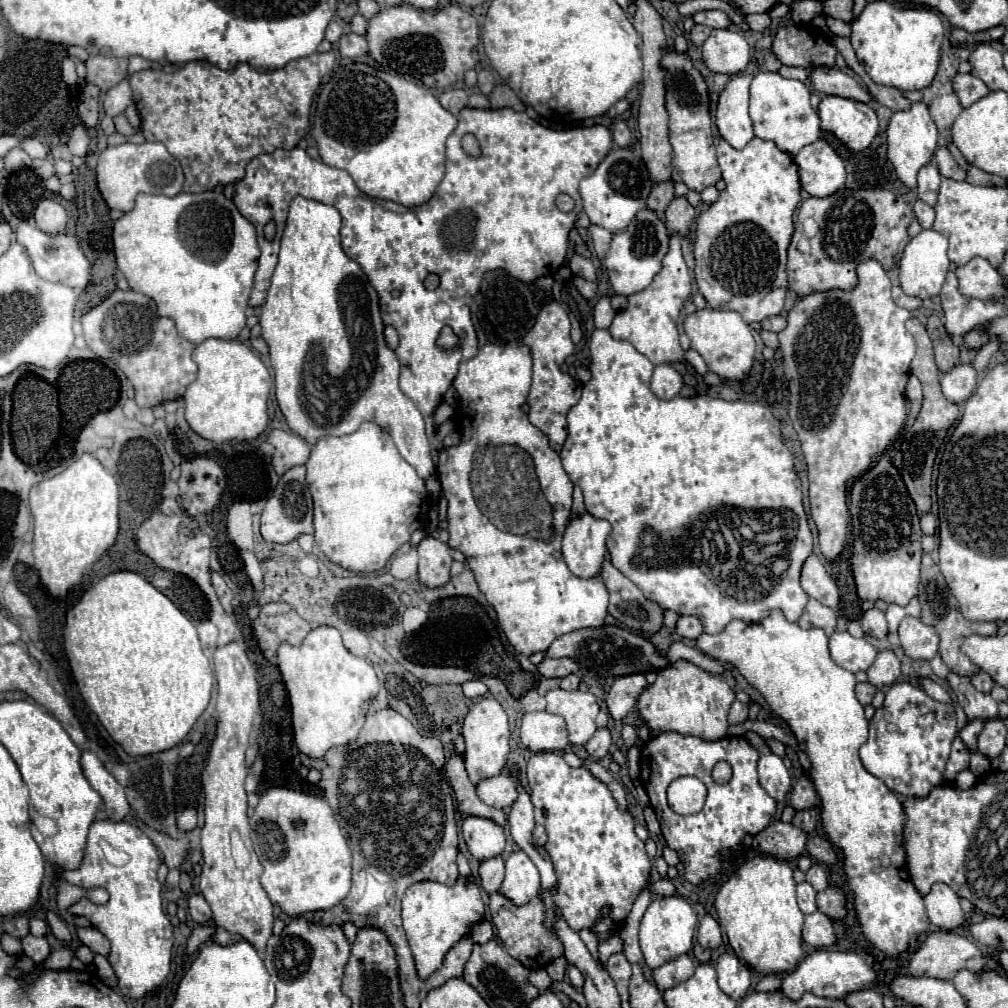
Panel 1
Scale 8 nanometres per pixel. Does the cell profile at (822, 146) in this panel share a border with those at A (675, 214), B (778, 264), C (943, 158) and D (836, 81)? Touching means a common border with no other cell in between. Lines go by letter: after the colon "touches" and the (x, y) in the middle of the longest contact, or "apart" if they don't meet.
A: apart
B: touches (797, 173)
C: apart
D: apart

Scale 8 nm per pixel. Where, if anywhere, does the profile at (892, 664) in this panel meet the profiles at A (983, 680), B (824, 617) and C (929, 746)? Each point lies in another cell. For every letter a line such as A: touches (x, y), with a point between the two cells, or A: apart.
A: apart
B: apart
C: touches (892, 683)

